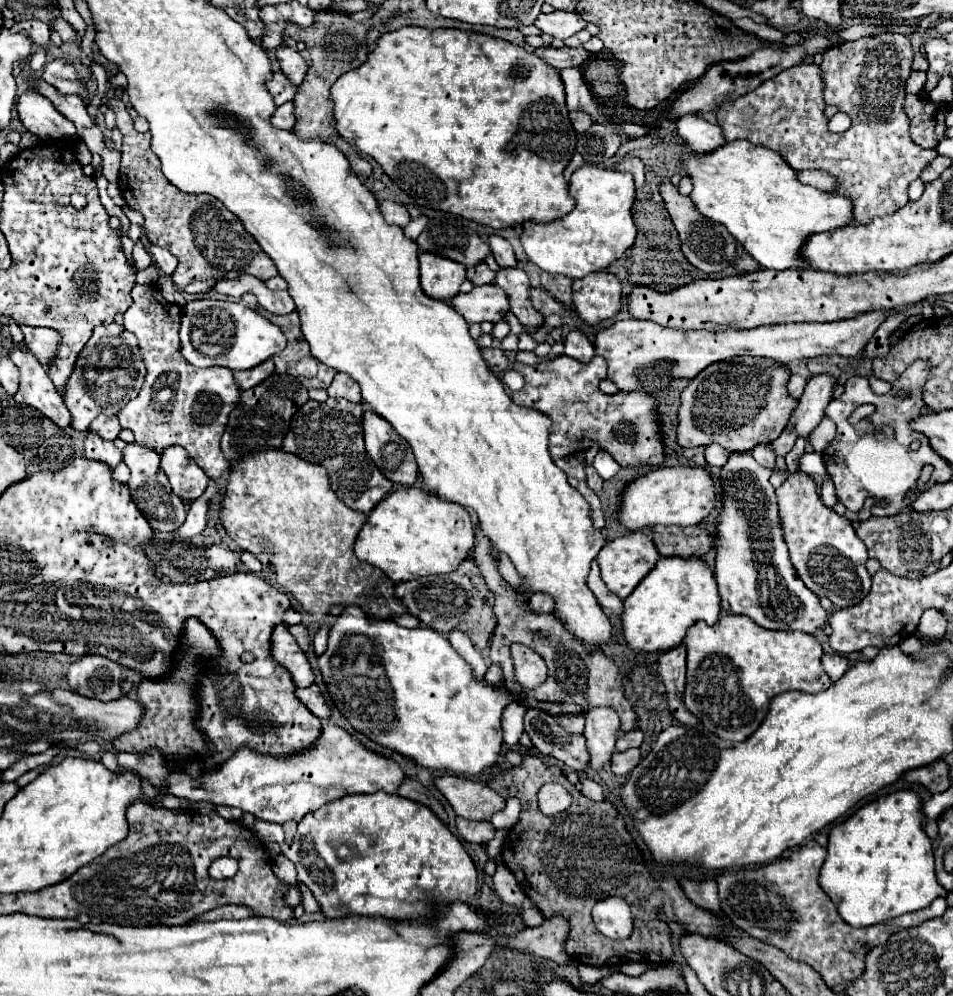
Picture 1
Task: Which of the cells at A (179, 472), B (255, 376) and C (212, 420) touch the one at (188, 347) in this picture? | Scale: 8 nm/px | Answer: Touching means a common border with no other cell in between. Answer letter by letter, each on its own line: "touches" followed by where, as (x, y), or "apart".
A: apart
B: touches (252, 367)
C: touches (189, 361)

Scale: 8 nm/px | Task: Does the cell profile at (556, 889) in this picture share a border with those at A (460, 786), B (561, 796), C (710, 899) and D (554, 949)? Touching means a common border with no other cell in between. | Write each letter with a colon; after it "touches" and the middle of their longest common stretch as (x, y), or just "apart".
A: touches (496, 791)
B: touches (559, 812)
C: touches (692, 901)
D: touches (566, 949)

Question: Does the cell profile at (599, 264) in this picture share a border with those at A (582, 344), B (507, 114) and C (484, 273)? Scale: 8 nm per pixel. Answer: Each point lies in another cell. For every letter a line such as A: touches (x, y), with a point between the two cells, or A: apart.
A: apart
B: touches (556, 219)
C: apart

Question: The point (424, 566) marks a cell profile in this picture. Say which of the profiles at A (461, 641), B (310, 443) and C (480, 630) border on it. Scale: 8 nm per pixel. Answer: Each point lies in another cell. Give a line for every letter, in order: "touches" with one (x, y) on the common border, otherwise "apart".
A: apart
B: touches (382, 499)
C: touches (432, 575)

